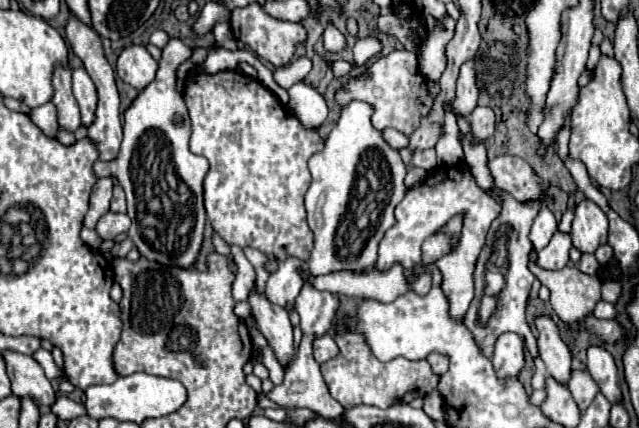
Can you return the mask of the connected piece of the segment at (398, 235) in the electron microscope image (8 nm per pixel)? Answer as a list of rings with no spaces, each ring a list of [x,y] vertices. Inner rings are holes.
[[[459,164],[437,166],[427,174],[427,178],[415,190],[407,190],[405,198],[395,208],[397,222],[385,232],[379,244],[379,260],[375,266],[379,270],[387,270],[395,262],[401,262],[405,268],[419,266],[423,262],[421,244],[429,236],[433,236],[433,232],[441,232],[441,228],[445,228],[445,224],[453,216],[463,216],[461,236],[455,242],[453,250],[441,256],[441,260],[435,260],[435,266],[443,274],[441,288],[445,288],[445,298],[449,300],[449,316],[453,316],[453,320],[463,320],[473,300],[473,290],[475,290],[473,272],[475,272],[477,256],[485,246],[489,224],[499,216],[499,212],[501,212],[501,206],[475,184],[473,176],[469,176],[469,170],[465,166],[459,166]]]

